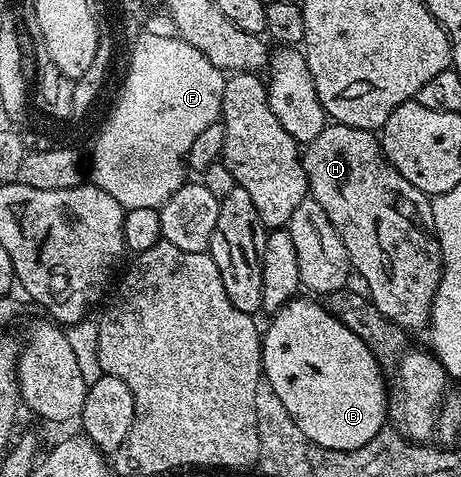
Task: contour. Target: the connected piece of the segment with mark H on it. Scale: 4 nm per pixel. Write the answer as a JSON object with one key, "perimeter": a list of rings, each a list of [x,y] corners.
{"perimeter":[[[331,122],[315,140],[305,144],[301,152],[308,184],[309,198],[315,199],[328,213],[328,221],[336,225],[344,249],[348,249],[350,266],[366,282],[368,296],[384,313],[384,317],[413,333],[430,322],[430,306],[442,276],[442,254],[432,221],[431,196],[425,195],[412,181],[404,181],[402,174],[386,160],[379,136],[373,131],[356,129],[343,123]]]}

